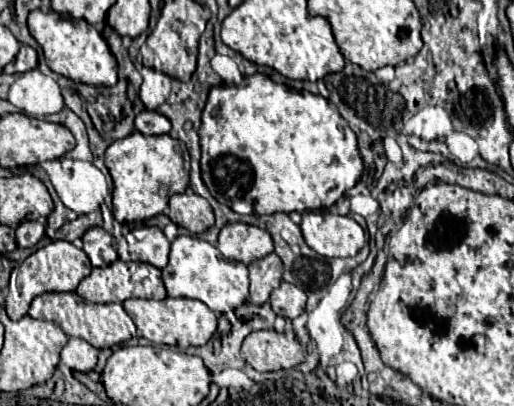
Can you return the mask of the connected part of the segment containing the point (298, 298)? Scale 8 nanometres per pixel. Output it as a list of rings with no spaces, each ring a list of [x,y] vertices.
[[[282,282],[270,296],[270,306],[272,310],[278,314],[278,316],[284,316],[284,318],[296,318],[304,312],[304,306],[306,306],[306,294],[294,286],[294,284],[288,284],[288,282]]]

